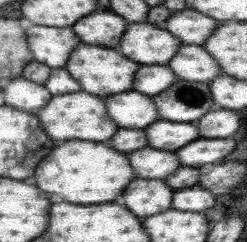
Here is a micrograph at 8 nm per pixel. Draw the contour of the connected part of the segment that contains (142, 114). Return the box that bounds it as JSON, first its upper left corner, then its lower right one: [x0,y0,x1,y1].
[105,90,160,128]

